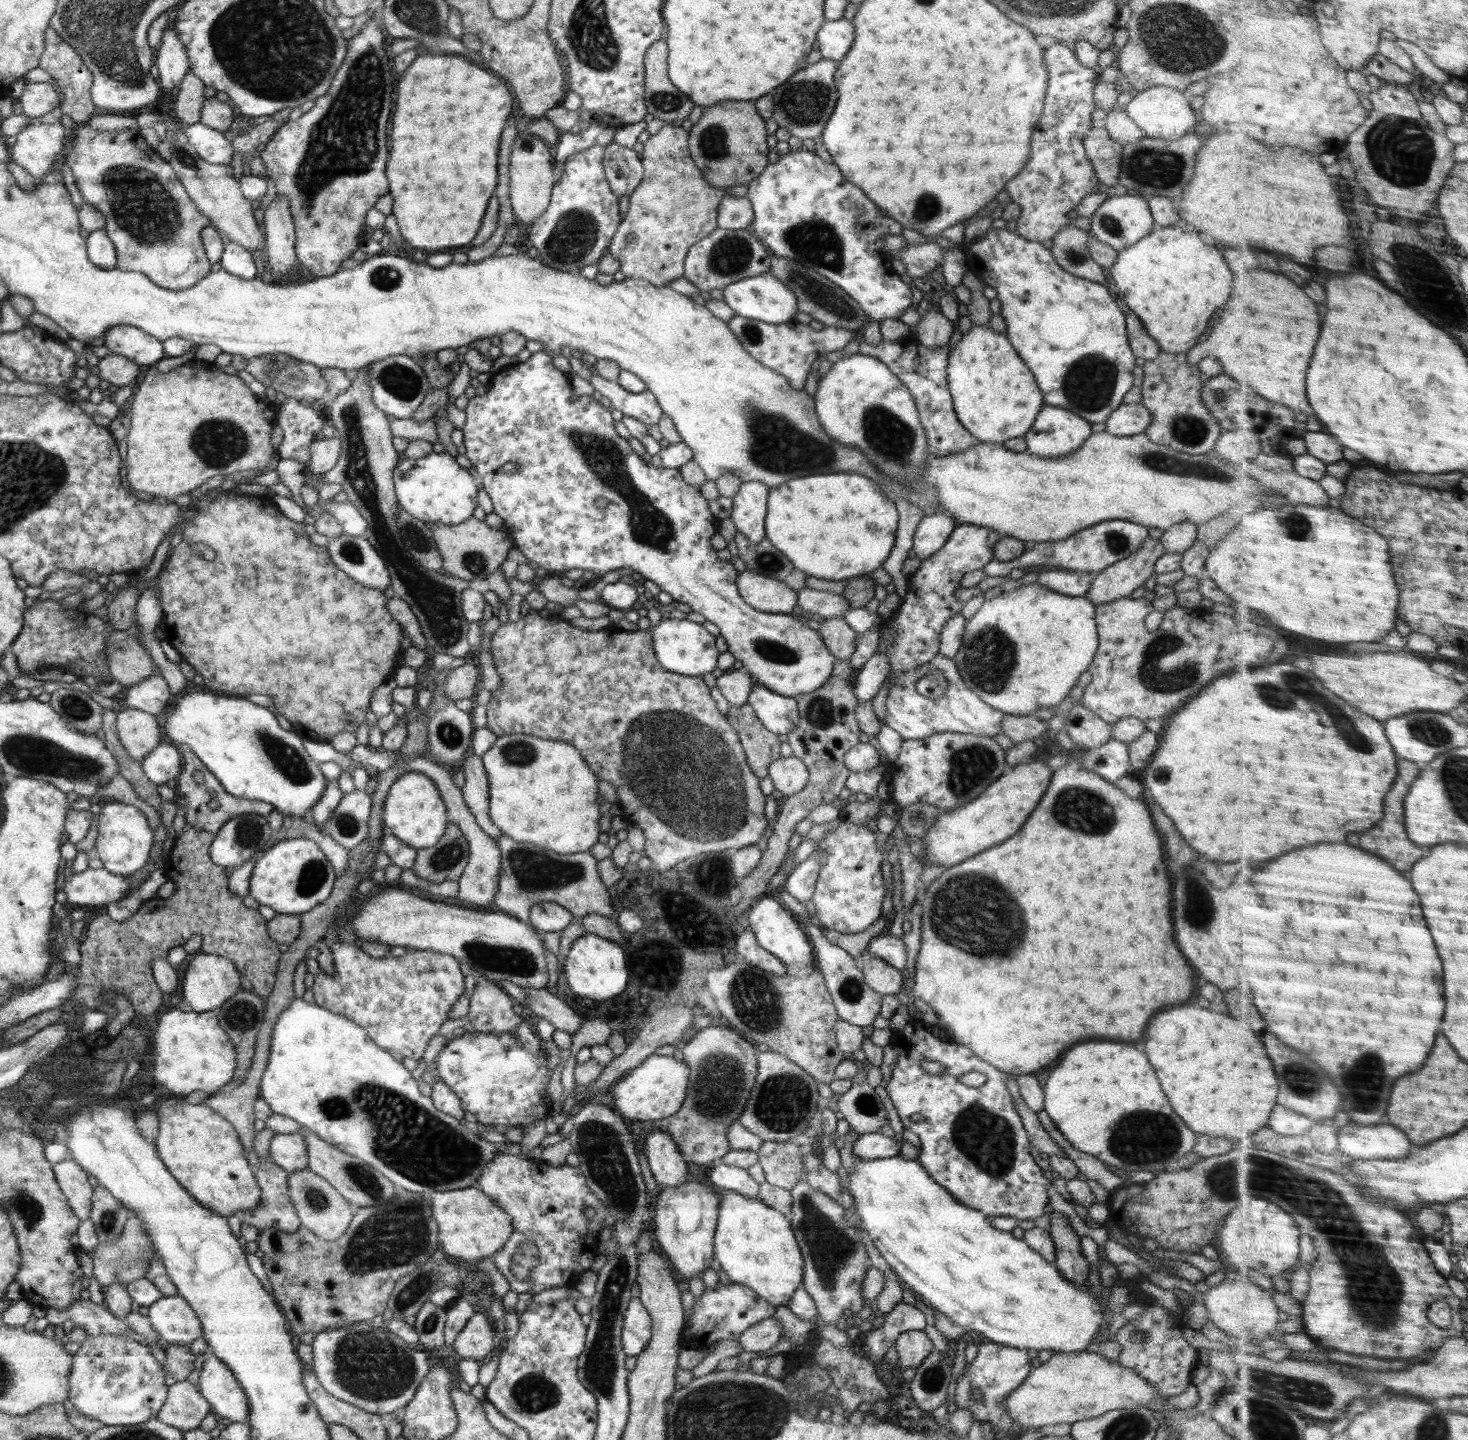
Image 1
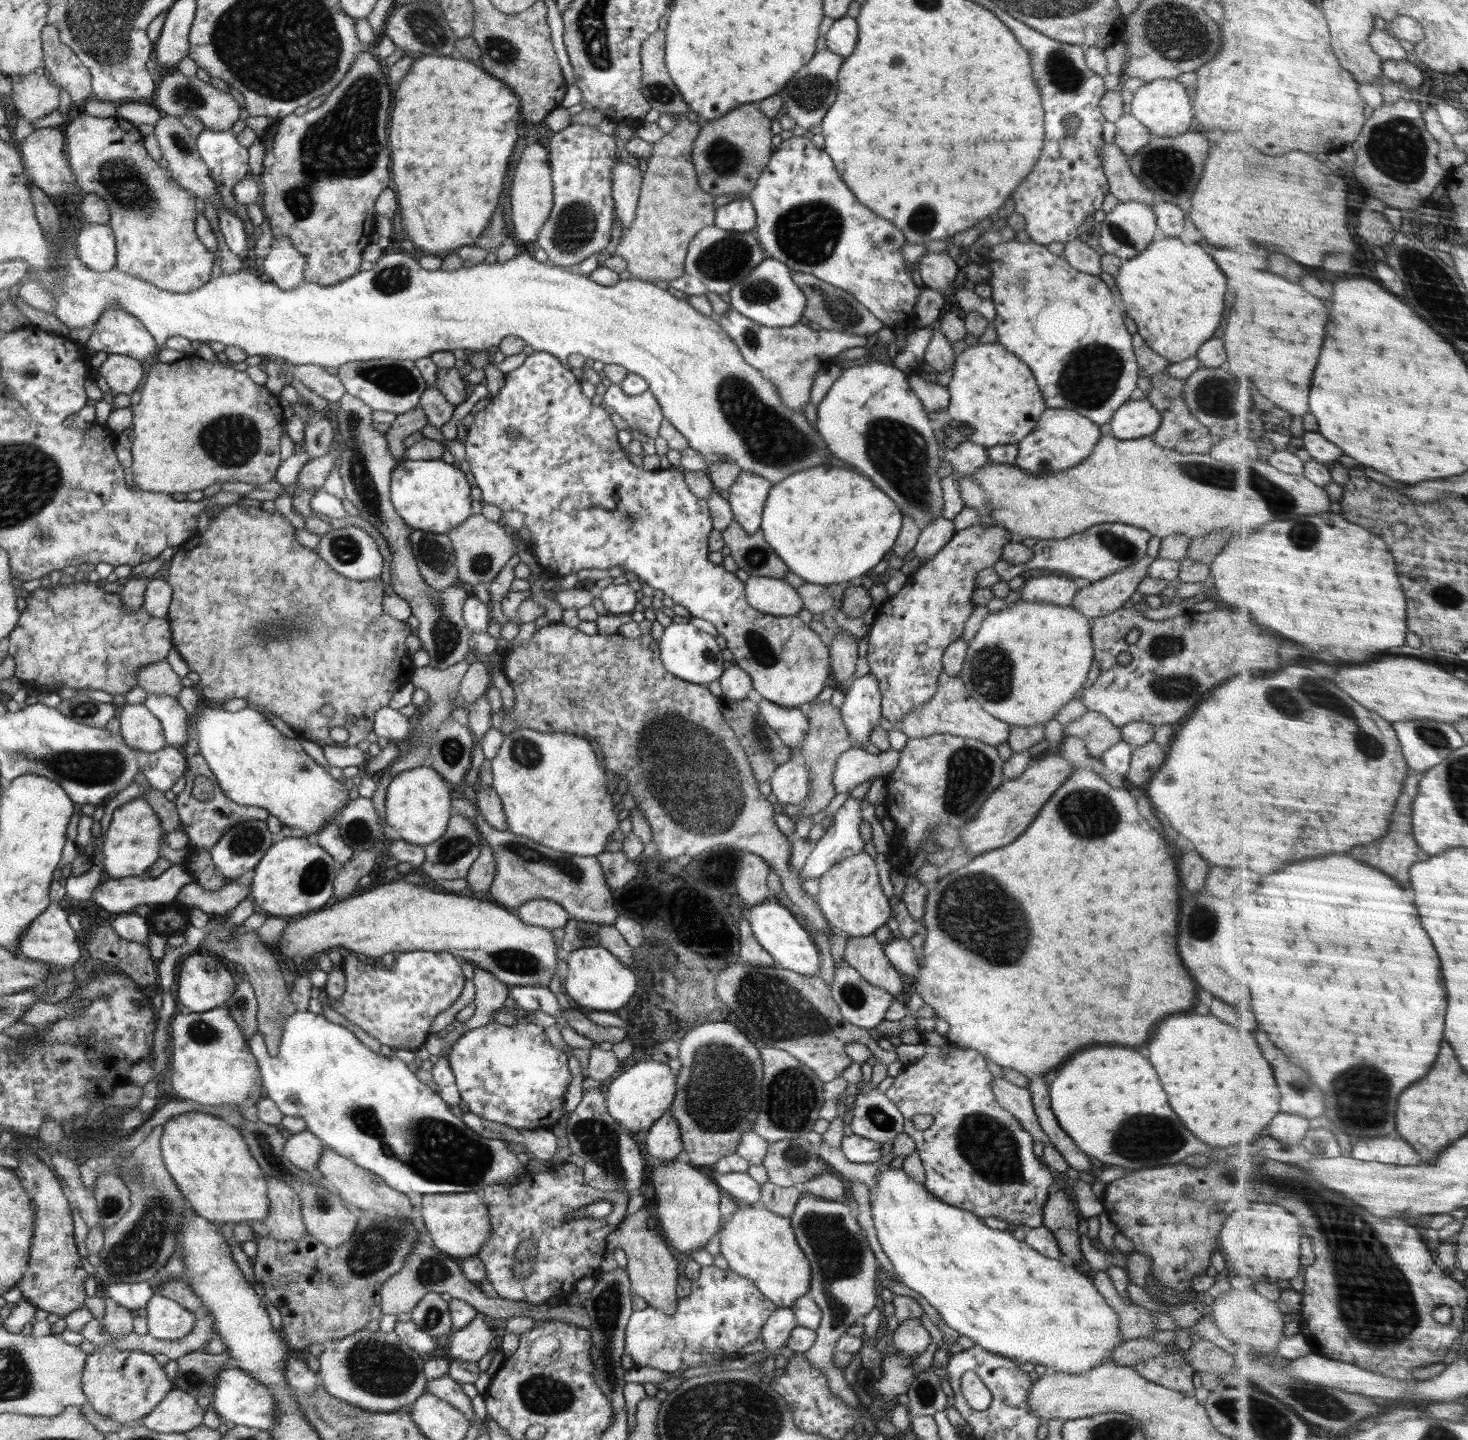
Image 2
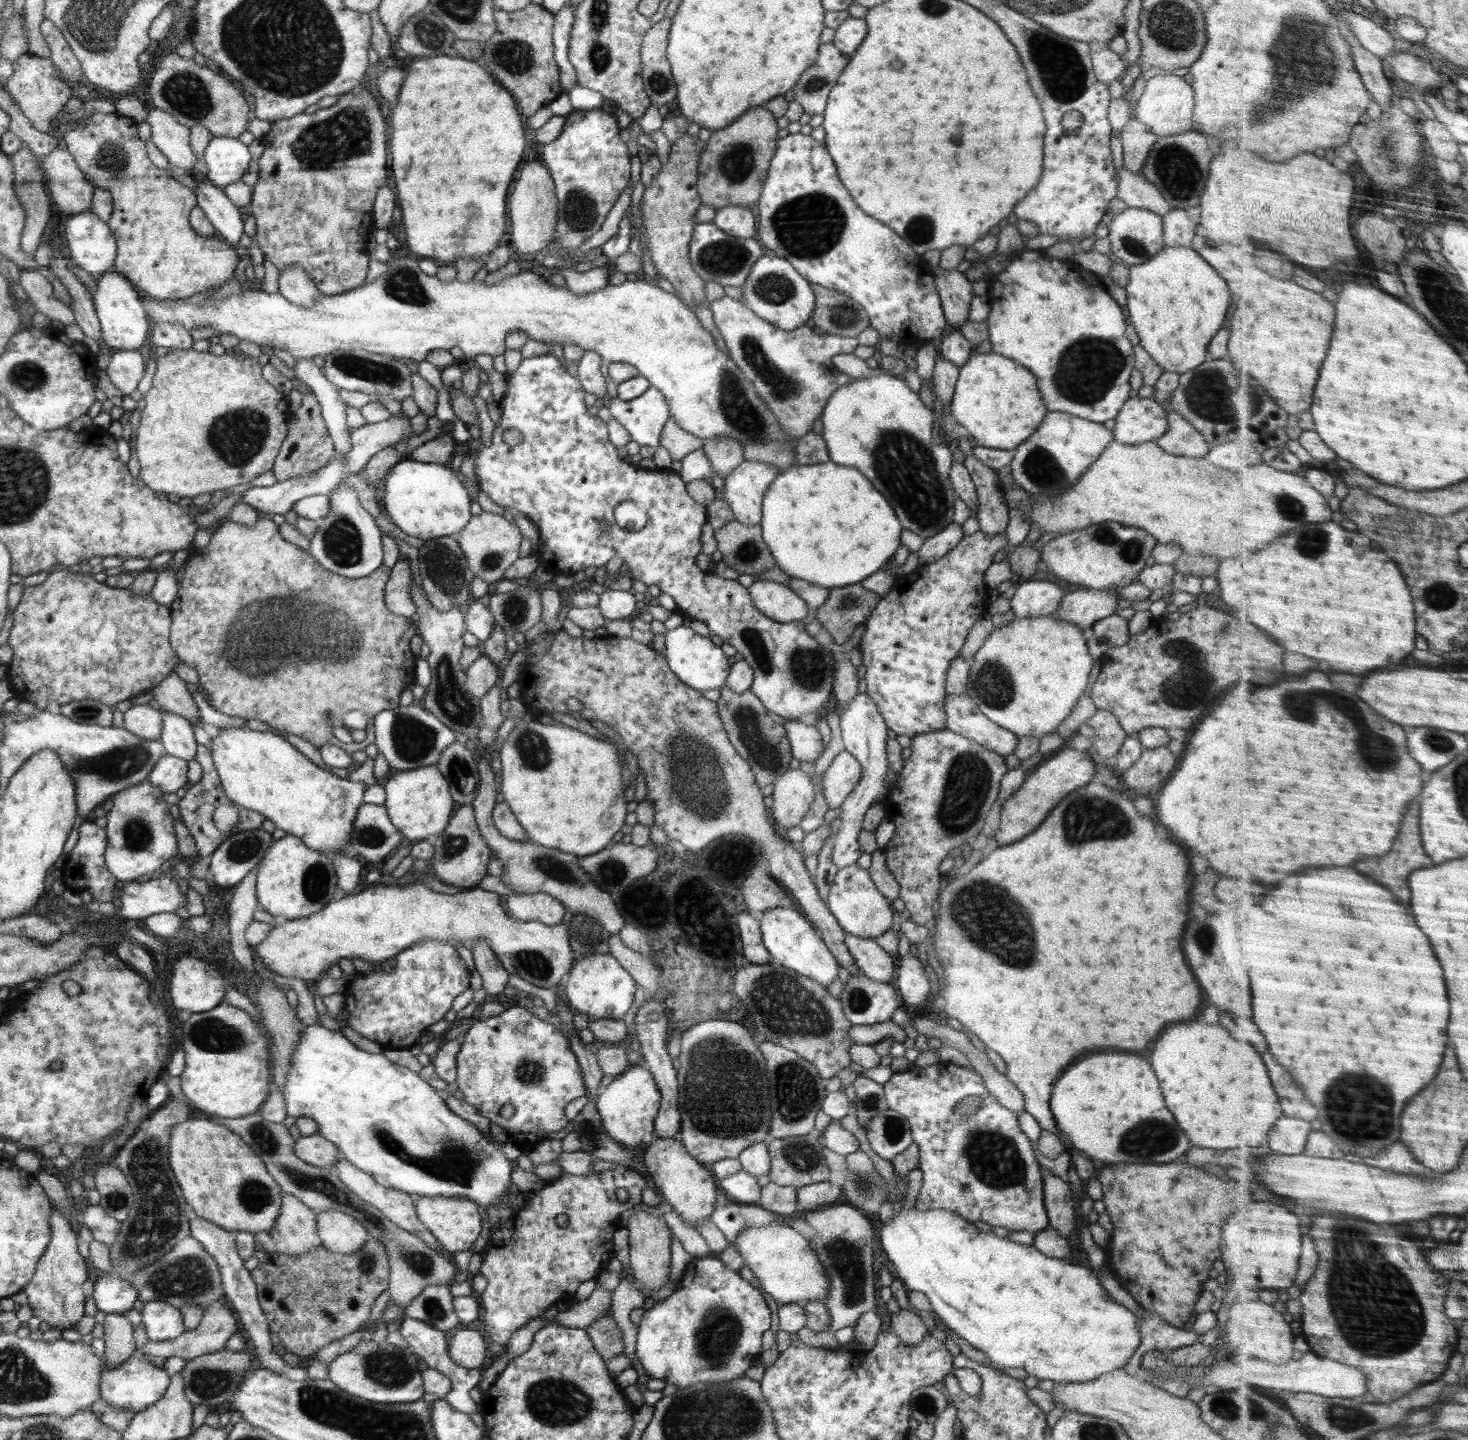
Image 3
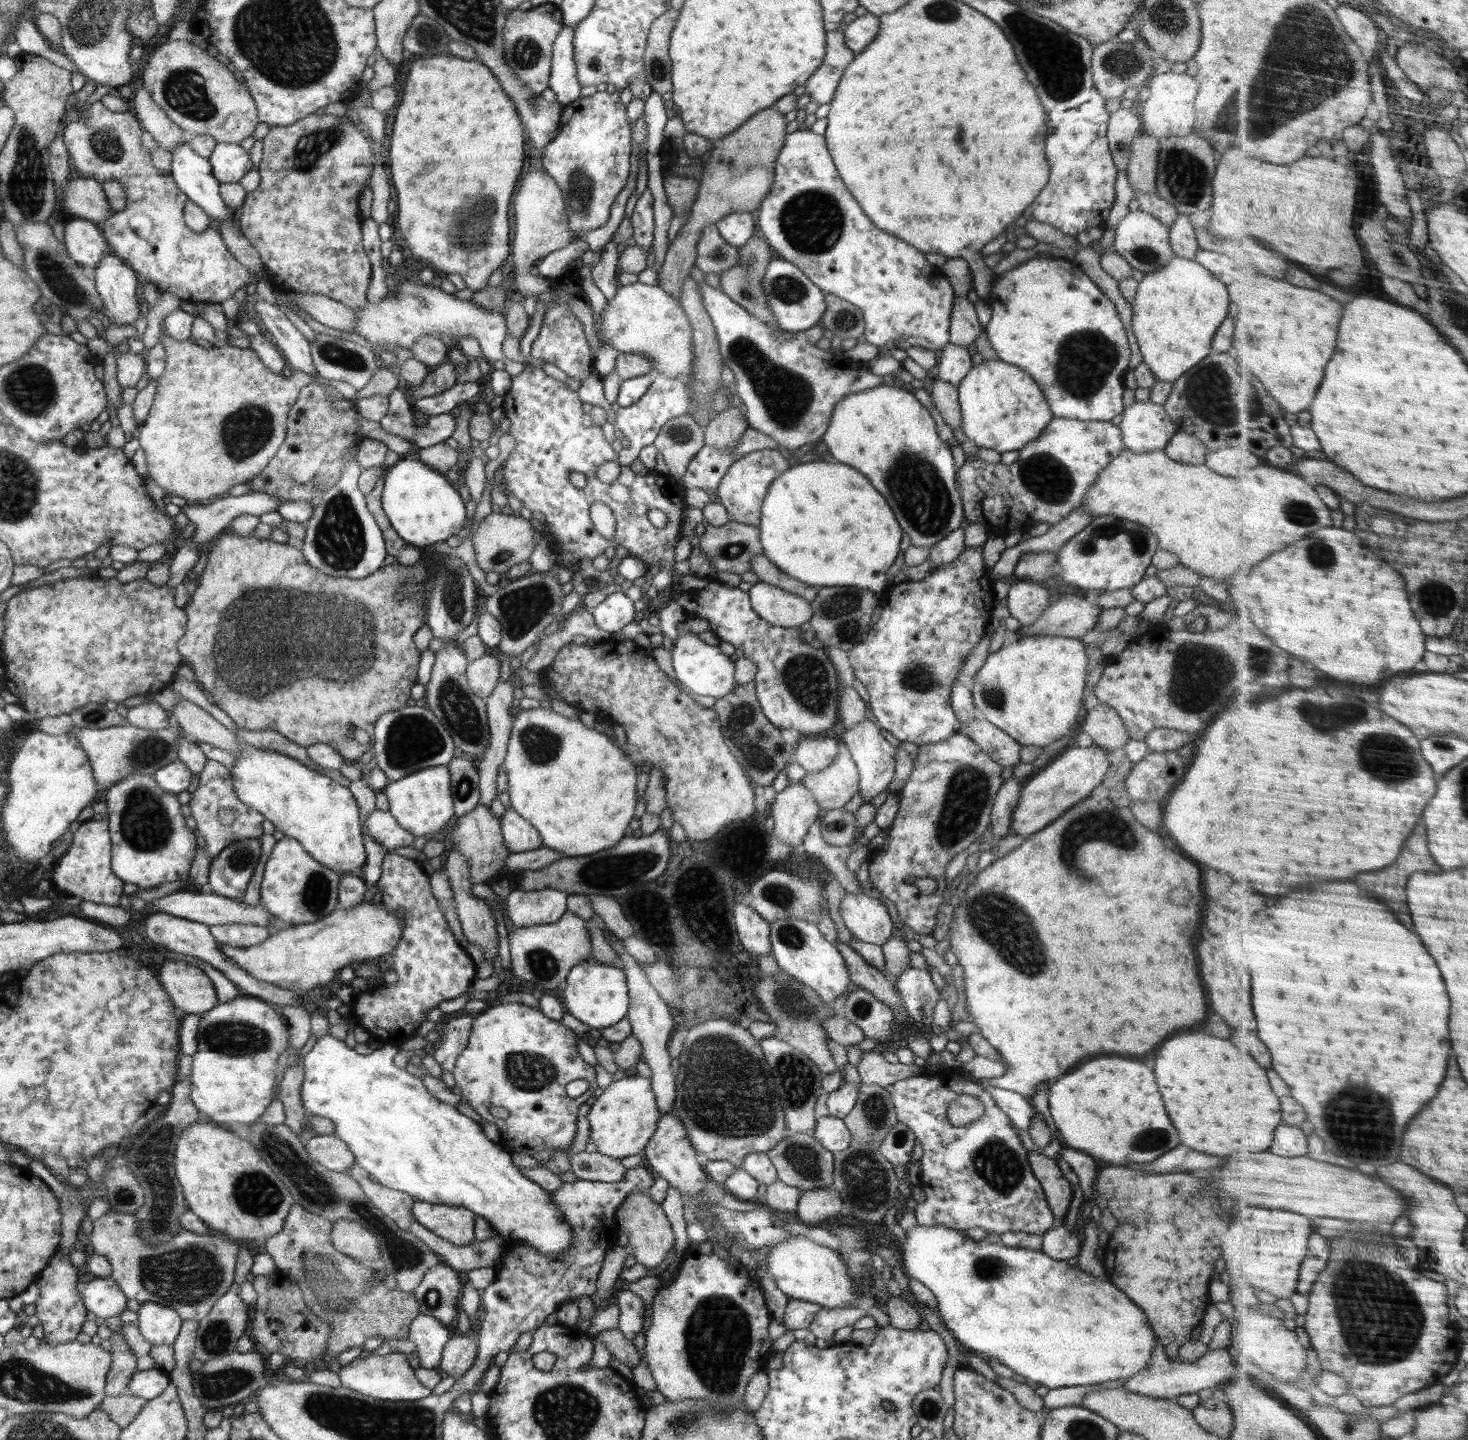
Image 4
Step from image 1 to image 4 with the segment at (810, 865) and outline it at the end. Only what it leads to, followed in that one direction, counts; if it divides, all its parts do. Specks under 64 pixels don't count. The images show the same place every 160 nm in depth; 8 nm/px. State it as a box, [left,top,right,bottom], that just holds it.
[842,718,897,803]

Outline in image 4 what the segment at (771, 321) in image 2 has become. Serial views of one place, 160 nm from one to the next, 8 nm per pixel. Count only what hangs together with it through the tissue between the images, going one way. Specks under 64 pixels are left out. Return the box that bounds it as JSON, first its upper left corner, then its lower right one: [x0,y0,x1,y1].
[762,256,827,333]

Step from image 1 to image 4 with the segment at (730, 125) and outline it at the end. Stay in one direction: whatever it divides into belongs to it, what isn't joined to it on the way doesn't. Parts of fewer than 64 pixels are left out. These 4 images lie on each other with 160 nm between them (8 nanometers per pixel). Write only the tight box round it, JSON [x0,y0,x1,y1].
[658,108,787,300]

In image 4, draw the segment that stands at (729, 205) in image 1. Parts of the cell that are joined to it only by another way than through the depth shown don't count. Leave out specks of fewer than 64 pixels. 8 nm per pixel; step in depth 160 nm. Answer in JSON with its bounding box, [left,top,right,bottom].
[715,212,757,246]

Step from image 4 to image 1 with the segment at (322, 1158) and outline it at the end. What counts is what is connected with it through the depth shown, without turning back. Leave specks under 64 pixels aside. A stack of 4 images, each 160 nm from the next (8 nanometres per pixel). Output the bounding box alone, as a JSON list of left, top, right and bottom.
[270,1133,307,1173]

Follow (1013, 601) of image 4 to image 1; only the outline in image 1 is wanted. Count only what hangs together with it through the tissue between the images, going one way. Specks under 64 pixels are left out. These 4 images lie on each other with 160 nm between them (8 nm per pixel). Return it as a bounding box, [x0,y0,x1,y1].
[1037,570,1097,596]

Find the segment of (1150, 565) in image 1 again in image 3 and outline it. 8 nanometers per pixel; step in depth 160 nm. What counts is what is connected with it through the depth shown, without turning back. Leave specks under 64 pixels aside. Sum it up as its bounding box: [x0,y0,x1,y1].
[1052,588,1120,630]

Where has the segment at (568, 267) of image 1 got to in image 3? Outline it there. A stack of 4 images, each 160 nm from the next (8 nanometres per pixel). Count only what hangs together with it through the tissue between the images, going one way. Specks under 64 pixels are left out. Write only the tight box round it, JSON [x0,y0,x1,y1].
[540,109,630,260]

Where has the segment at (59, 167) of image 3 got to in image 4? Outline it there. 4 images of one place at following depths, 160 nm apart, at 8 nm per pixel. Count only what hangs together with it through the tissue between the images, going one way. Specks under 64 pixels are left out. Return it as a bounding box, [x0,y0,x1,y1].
[59,169,113,224]

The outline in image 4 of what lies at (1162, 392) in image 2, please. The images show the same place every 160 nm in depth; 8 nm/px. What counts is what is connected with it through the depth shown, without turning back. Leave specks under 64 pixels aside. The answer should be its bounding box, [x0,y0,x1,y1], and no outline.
[1163,431,1207,465]

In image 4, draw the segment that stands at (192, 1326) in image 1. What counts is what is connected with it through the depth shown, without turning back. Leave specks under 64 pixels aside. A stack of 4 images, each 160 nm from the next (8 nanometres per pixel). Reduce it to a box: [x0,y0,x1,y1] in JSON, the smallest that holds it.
[138,1303,183,1346]

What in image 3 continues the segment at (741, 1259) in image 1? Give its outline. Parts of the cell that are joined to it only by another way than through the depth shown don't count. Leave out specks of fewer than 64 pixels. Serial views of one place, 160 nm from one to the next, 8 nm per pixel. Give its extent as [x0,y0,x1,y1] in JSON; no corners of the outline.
[733,1219,829,1304]

